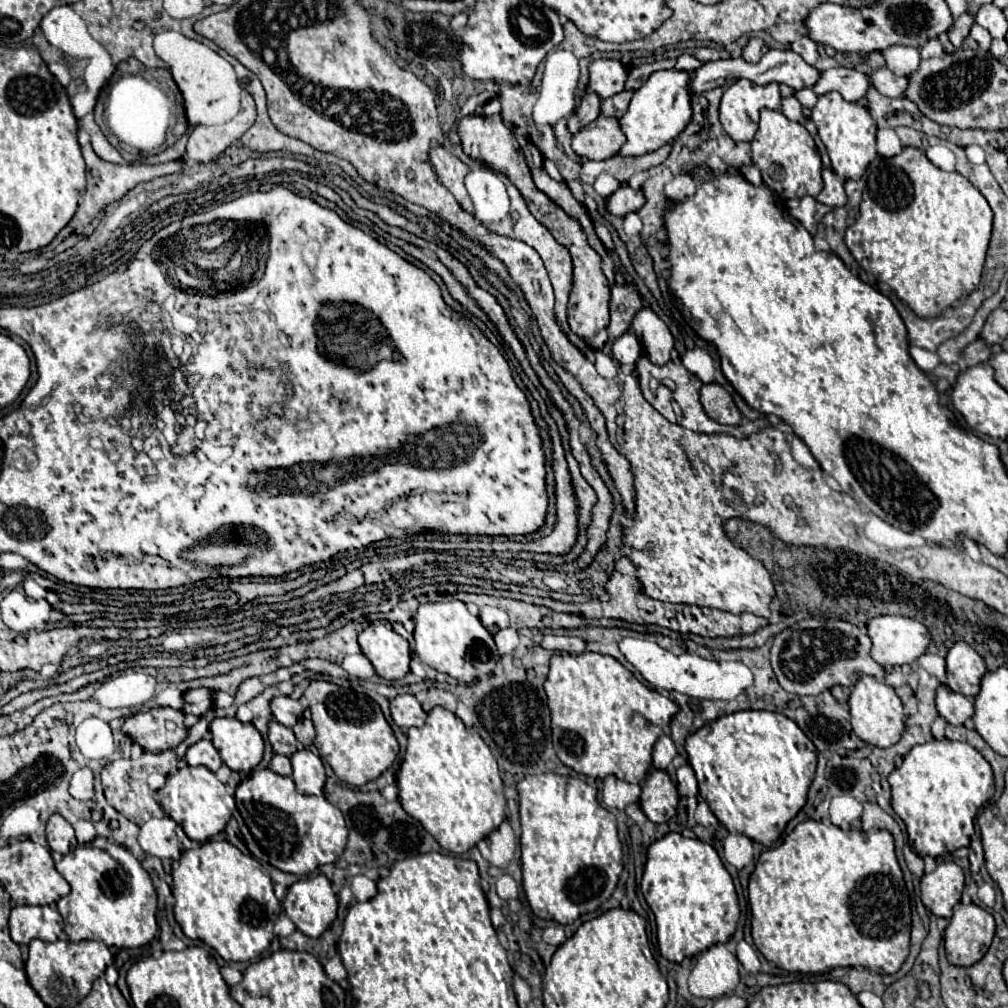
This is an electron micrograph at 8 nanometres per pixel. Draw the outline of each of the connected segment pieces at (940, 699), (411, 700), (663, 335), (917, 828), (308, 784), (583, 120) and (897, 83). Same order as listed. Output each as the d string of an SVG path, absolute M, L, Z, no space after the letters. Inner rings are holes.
M946 685L936 689L936 709L952 725L964 725L964 721L974 715L974 703L966 695L960 695Z
M410 693L398 695L390 701L390 715L392 715L392 721L402 729L422 727L426 723L426 713L422 705Z
M652 309L638 311L630 329L640 339L644 353L648 355L648 359L652 363L664 365L672 359L672 349L674 349L672 333L668 331L666 323L662 319L658 319L658 315Z
M932 741L924 745L912 747L912 751L904 757L902 765L888 775L888 783L892 787L892 809L896 815L904 821L910 845L914 851L924 857L940 857L946 853L952 853L960 847L970 845L970 835L974 833L974 817L978 809L990 801L992 791L994 791L994 777L992 777L992 767L988 767L988 761L968 743L960 741Z
M300 749L290 757L290 761L294 761L292 779L296 783L296 789L304 795L322 795L326 781L322 759L308 749Z
M586 91L578 109L570 115L568 119L568 131L574 135L576 131L580 131L584 125L592 123L598 115L600 115L600 97L594 91Z
M886 67L870 71L868 77L872 79L872 87L886 97L902 97L902 93L908 85L908 77L898 77Z

